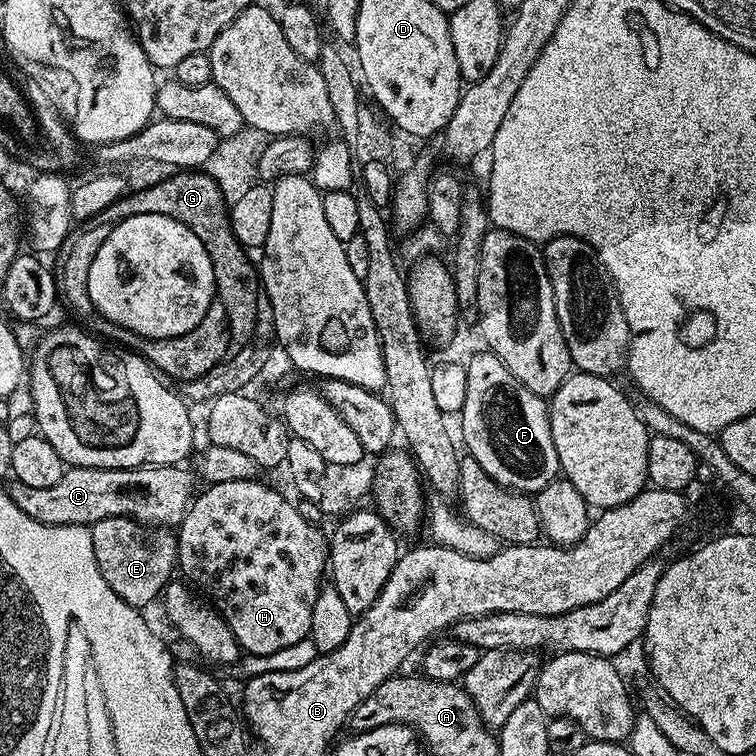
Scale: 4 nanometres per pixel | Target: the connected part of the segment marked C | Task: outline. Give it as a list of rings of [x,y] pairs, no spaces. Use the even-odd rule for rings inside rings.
[[[158,464],[142,468],[73,468],[69,467],[61,478],[52,486],[33,487],[15,478],[9,479],[6,485],[8,497],[22,510],[22,514],[30,514],[34,522],[53,524],[92,524],[107,516],[126,516],[141,525],[145,524],[172,524],[179,525],[180,519],[188,511],[189,504],[194,499],[192,492],[193,473],[187,472],[187,467],[175,464]]]

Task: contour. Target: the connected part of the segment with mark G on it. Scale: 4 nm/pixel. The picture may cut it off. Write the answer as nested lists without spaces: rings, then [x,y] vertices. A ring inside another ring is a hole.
[[[176,170],[165,180],[156,180],[149,188],[140,188],[137,192],[129,191],[115,200],[109,208],[102,210],[101,221],[119,222],[138,214],[162,214],[185,224],[206,246],[210,262],[214,266],[216,283],[216,300],[222,306],[224,317],[228,320],[228,338],[233,349],[246,346],[256,334],[258,302],[262,299],[260,274],[254,260],[251,260],[249,249],[243,248],[234,238],[230,226],[229,201],[214,178],[203,170]]]

